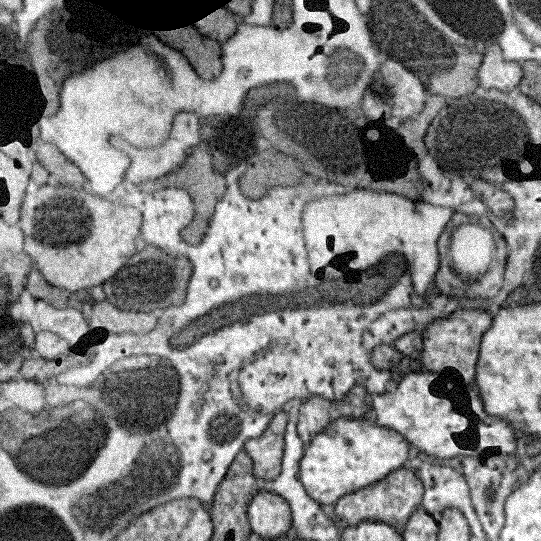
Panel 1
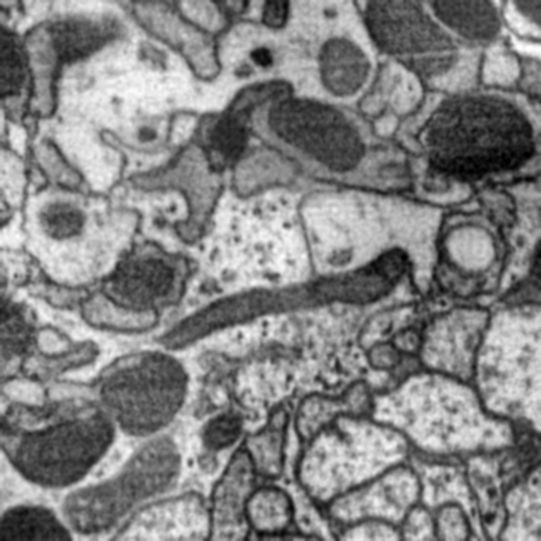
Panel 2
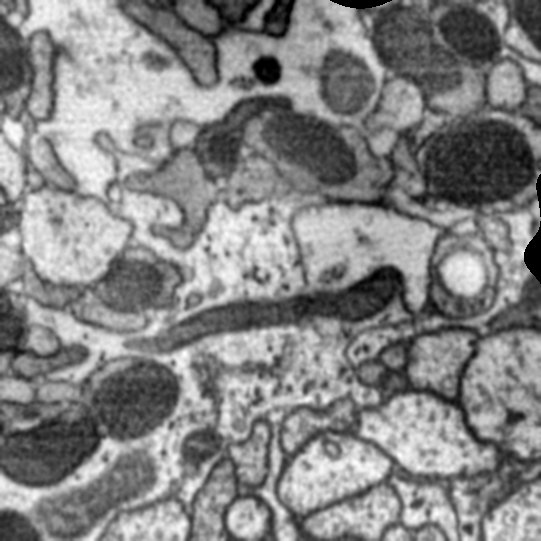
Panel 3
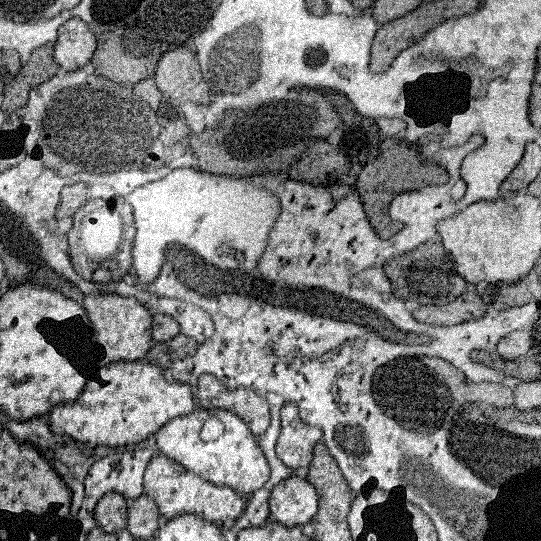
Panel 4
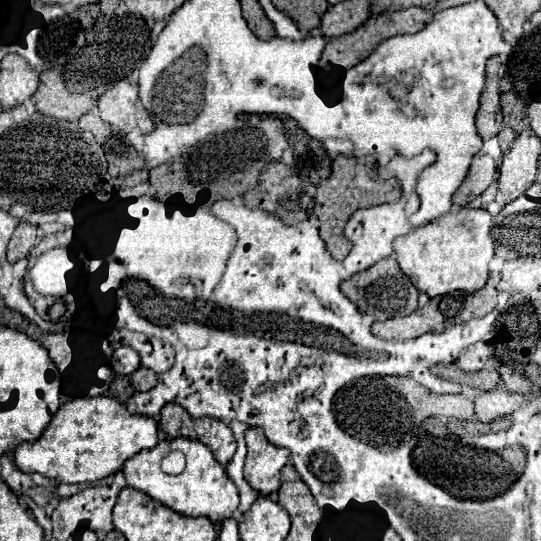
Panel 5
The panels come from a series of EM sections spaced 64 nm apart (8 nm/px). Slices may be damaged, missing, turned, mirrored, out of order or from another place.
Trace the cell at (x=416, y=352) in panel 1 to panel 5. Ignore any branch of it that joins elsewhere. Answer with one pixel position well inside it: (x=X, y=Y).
(x=125, y=361)

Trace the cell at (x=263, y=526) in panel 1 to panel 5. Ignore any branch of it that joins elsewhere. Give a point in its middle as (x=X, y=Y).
(x=264, y=526)

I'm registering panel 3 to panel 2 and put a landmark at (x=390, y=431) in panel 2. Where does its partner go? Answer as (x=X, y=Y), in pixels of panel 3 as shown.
(x=374, y=450)

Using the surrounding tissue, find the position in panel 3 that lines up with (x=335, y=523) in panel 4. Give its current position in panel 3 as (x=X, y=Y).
(x=204, y=532)

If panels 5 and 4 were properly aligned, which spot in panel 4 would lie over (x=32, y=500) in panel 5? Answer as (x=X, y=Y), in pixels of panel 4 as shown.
(x=64, y=459)

